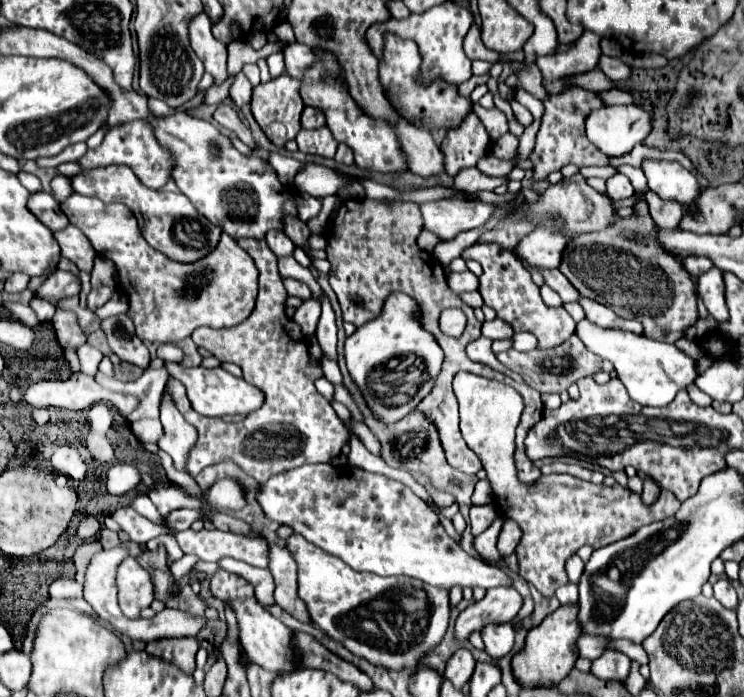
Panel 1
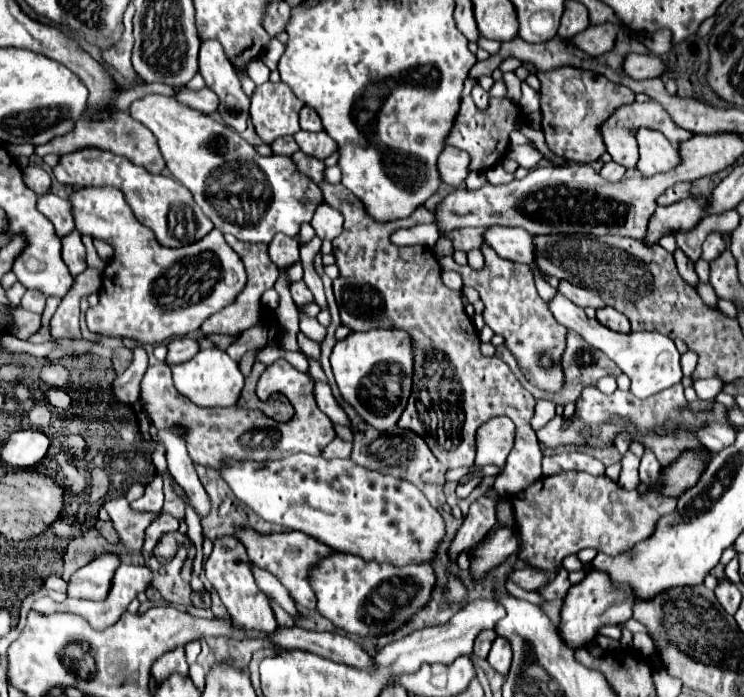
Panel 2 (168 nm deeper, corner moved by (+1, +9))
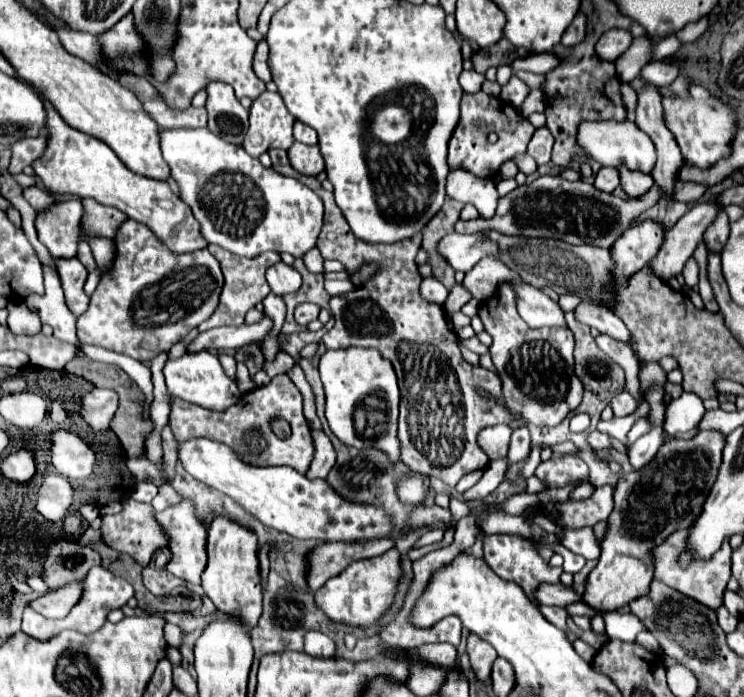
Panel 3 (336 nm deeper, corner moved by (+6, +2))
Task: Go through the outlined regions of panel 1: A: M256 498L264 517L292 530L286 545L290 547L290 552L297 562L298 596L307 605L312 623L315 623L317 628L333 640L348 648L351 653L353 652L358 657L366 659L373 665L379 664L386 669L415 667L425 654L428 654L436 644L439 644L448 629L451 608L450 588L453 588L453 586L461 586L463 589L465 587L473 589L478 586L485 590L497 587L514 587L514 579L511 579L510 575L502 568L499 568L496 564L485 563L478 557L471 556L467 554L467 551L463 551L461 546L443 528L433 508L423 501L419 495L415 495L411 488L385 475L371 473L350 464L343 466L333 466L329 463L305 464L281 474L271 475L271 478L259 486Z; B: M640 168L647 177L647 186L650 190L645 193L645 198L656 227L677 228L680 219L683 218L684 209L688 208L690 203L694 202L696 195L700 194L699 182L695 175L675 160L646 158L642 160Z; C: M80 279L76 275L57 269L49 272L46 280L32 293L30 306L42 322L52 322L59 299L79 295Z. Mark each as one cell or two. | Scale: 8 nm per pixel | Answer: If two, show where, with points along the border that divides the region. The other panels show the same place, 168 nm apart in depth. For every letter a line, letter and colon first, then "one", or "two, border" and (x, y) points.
A: two, border (292, 533), (298, 533), (357, 571), (415, 577), (449, 590)
B: two, border (650, 188), (660, 197), (676, 199), (684, 208)
C: two, border (32, 297), (35, 296), (48, 300), (56, 308)

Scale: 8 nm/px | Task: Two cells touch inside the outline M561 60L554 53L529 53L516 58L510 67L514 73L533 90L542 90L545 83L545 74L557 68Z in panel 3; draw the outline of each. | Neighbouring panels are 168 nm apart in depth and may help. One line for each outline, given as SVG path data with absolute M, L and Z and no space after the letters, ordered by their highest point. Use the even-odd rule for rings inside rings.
M529 53L529 55L516 58L510 67L514 73L517 71L528 71L534 74L545 75L557 68L561 60L554 53Z
M517 71L516 75L533 90L542 90L545 83L545 76L542 74L534 74L528 71Z

